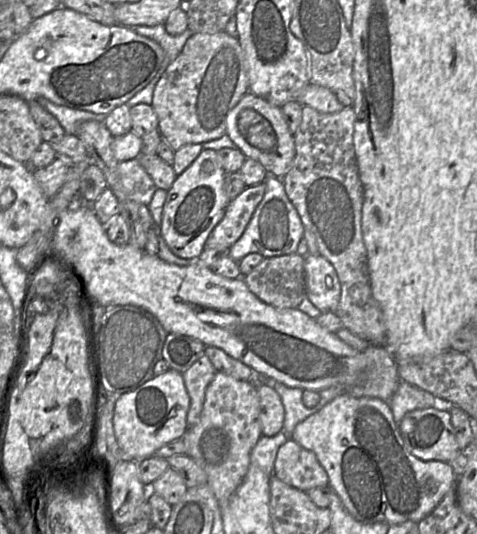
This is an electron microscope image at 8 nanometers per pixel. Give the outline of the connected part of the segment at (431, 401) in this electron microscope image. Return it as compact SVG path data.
M402 380L390 399L390 406L397 425L408 412L426 408L450 410L451 405L454 404Z

